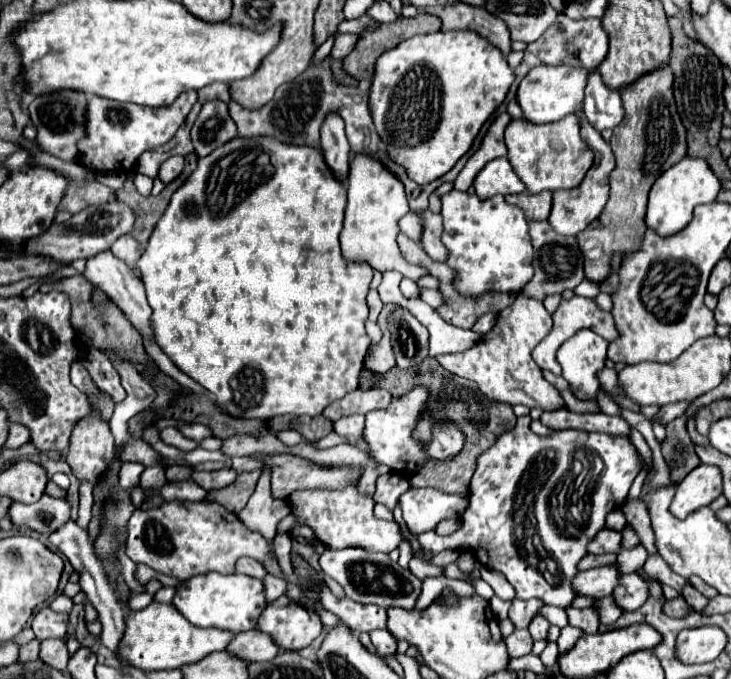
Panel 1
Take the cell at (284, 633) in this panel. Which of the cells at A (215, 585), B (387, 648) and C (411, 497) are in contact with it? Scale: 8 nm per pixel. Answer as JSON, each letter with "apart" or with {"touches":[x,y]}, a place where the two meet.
{"A":{"touches":[260,615]},"B":"apart","C":"apart"}

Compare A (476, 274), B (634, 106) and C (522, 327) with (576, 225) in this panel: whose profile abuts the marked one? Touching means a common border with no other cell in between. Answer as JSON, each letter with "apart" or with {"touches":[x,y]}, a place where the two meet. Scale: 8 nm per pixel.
{"A":"apart","B":{"touches":[609,188]},"C":"apart"}

